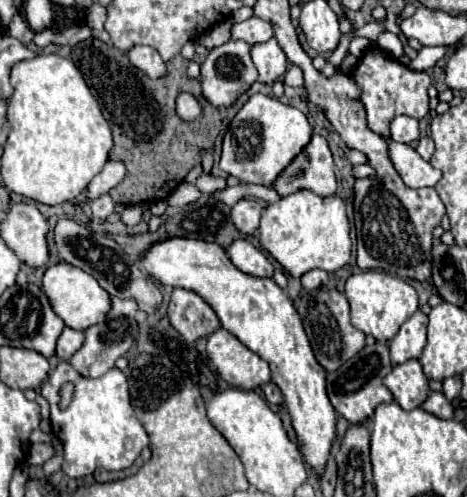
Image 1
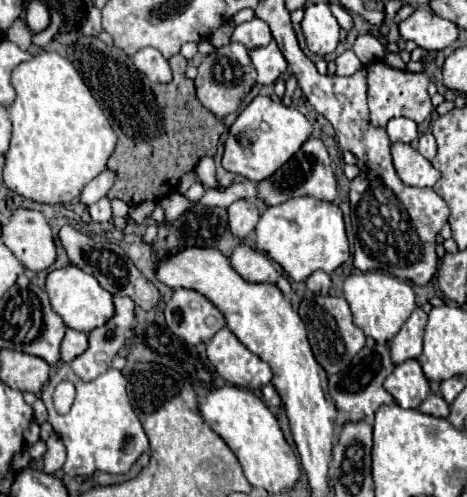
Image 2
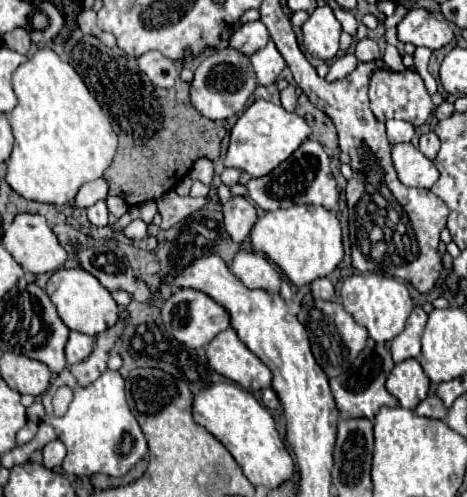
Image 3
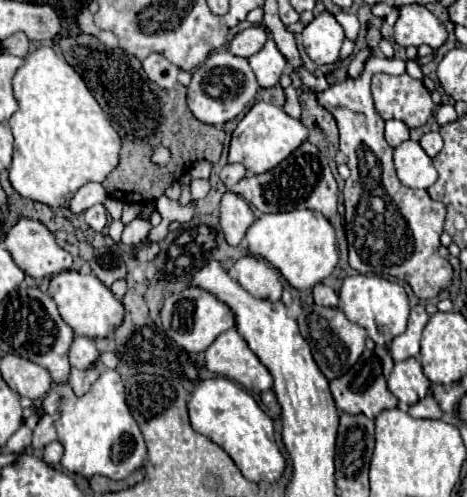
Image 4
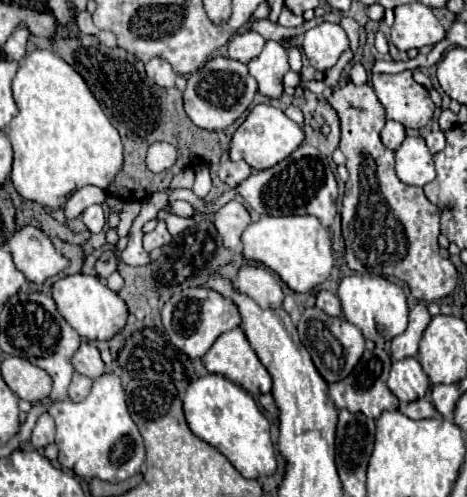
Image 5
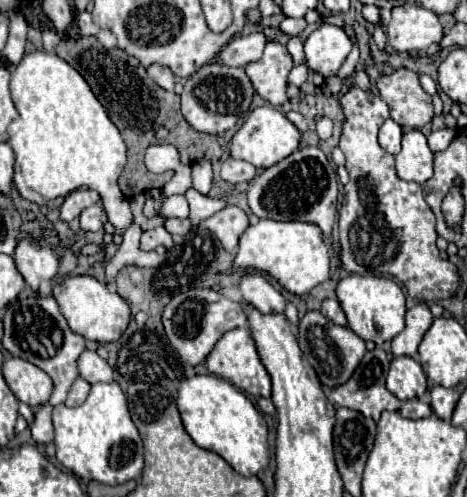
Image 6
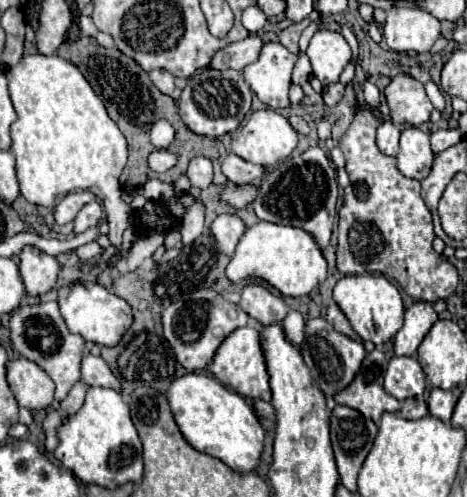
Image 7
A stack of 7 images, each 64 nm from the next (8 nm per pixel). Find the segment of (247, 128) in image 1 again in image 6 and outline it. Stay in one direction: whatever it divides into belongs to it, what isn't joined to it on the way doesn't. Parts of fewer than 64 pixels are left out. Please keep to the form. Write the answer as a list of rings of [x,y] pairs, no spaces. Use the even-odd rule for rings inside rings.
[[[258,106],[248,114],[246,122],[234,134],[230,142],[230,154],[232,158],[246,160],[256,168],[270,168],[280,160],[284,160],[286,156],[290,156],[298,148],[300,138],[302,138],[300,130],[286,118],[286,114],[282,114],[274,106]]]

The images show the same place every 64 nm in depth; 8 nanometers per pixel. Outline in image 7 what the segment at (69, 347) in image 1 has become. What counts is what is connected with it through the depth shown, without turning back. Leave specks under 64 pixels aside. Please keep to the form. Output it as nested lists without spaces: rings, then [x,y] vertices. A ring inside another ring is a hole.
[[[90,352],[82,358],[82,380],[88,386],[106,386],[120,390],[120,382],[116,380],[108,364],[100,356],[94,356]]]

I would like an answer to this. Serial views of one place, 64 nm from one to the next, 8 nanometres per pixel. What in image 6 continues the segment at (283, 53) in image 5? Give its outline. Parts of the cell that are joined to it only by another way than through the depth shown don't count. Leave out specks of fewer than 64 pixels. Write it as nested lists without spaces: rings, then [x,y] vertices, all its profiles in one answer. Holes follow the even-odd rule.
[[[268,41],[262,58],[246,66],[246,74],[252,80],[256,92],[274,106],[280,106],[288,100],[286,96],[286,78],[292,70],[292,57],[286,46]]]

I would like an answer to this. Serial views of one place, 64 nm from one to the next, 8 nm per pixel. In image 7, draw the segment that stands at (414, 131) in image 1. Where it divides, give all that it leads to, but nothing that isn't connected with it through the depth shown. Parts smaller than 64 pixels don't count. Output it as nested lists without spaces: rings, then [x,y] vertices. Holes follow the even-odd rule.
[[[386,120],[380,128],[378,128],[378,148],[388,154],[388,156],[396,156],[398,154],[398,140],[400,140],[400,128],[396,124],[392,124],[390,120]]]

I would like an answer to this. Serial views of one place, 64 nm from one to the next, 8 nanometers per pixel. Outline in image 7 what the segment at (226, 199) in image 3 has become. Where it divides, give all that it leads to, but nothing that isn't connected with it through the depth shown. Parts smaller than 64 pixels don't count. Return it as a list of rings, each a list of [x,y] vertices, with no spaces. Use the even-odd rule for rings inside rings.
[[[234,212],[234,214],[220,214],[220,216],[216,216],[210,228],[212,228],[212,234],[214,234],[216,242],[218,242],[220,252],[226,254],[226,256],[232,256],[234,250],[236,250],[238,240],[242,238],[242,234],[246,230],[246,224]]]

